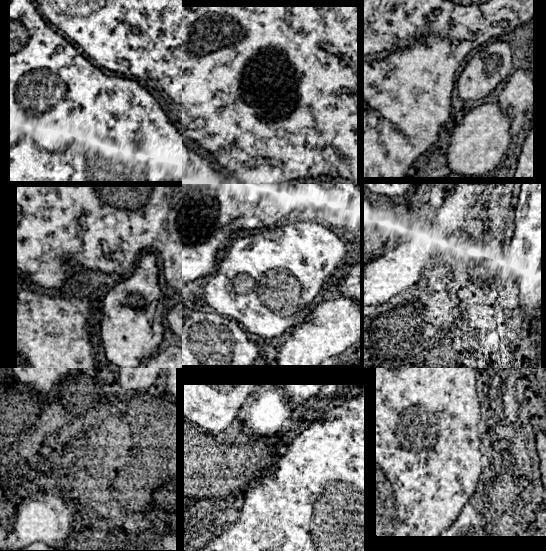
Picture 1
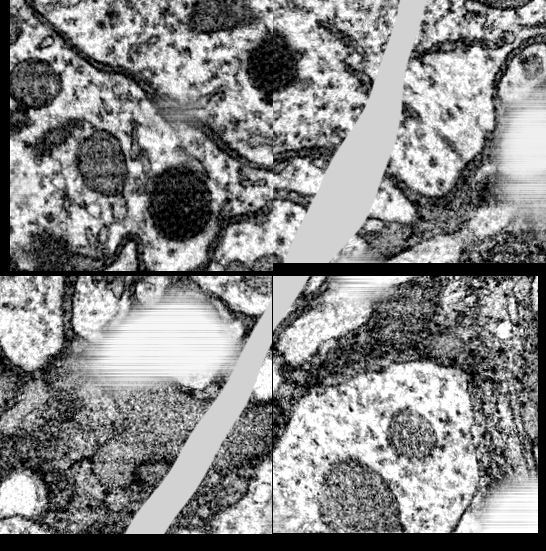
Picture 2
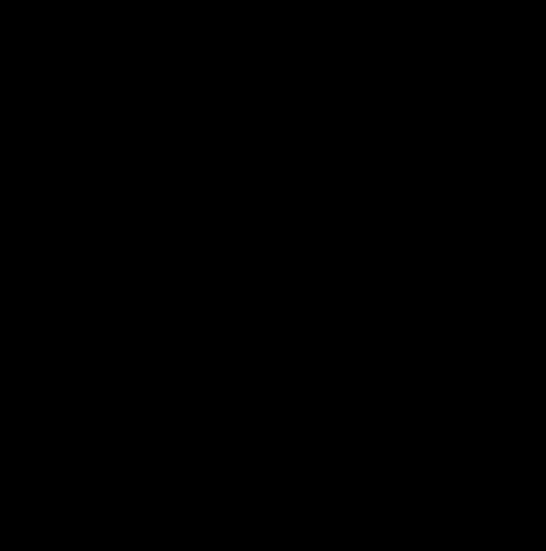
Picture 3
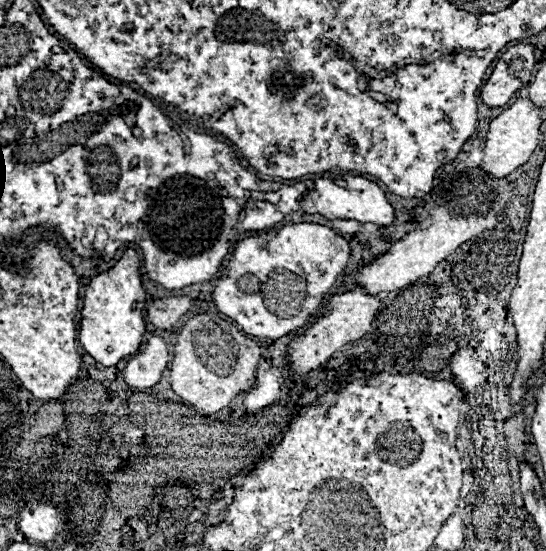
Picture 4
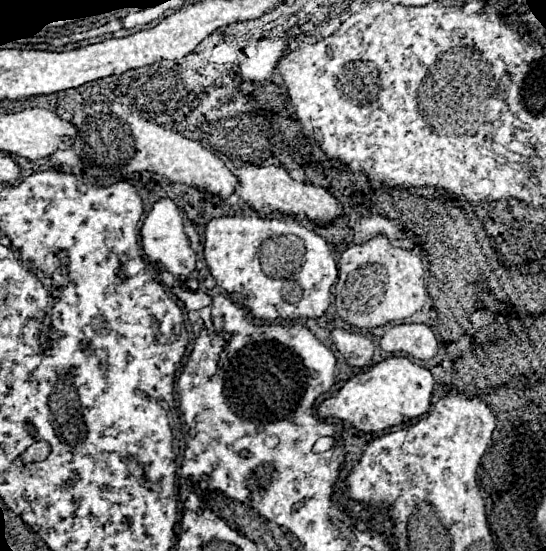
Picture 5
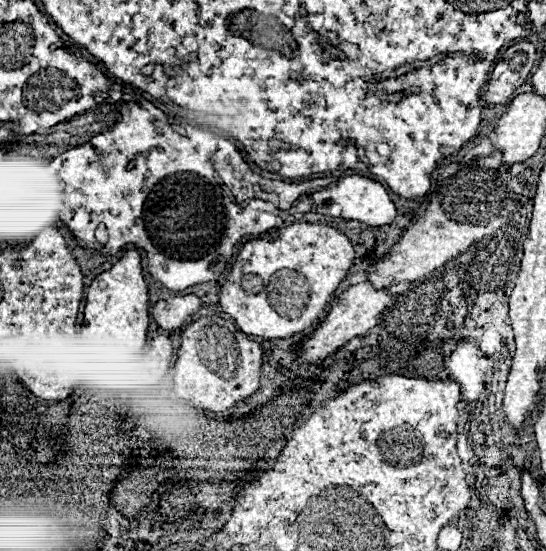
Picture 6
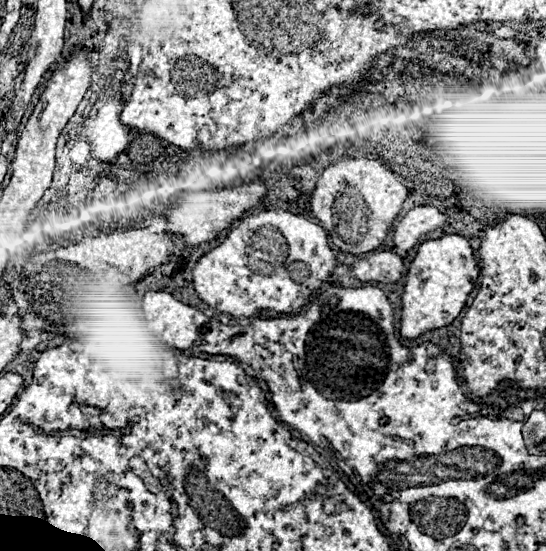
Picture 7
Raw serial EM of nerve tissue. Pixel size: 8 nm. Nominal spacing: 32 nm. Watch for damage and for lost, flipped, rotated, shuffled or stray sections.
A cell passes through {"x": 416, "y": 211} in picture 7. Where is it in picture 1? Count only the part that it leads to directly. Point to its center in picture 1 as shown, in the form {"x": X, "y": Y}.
{"x": 142, "y": 369}

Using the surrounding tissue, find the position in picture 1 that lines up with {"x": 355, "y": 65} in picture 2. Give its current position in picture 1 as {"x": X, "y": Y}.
{"x": 350, "y": 86}

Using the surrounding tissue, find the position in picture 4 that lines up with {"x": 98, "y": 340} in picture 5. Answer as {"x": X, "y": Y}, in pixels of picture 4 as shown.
{"x": 302, "y": 91}

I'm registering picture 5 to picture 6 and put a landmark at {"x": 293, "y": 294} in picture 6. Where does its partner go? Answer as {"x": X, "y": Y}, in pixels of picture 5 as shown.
{"x": 279, "y": 249}

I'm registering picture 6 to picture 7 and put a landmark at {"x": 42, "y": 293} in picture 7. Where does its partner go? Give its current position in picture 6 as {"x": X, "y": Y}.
{"x": 494, "y": 188}

